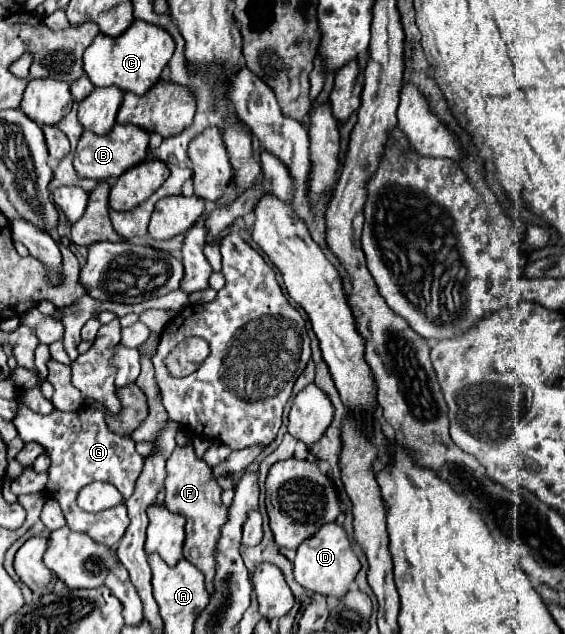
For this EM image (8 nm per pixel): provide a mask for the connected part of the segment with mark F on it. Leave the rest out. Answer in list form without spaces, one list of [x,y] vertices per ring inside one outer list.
[[[176,447],[166,463],[166,509],[186,517],[186,541],[184,541],[184,559],[196,565],[206,575],[208,593],[214,593],[214,575],[216,575],[216,543],[220,539],[220,529],[228,519],[228,509],[220,501],[220,485],[212,479],[212,469],[196,457],[194,447]]]

